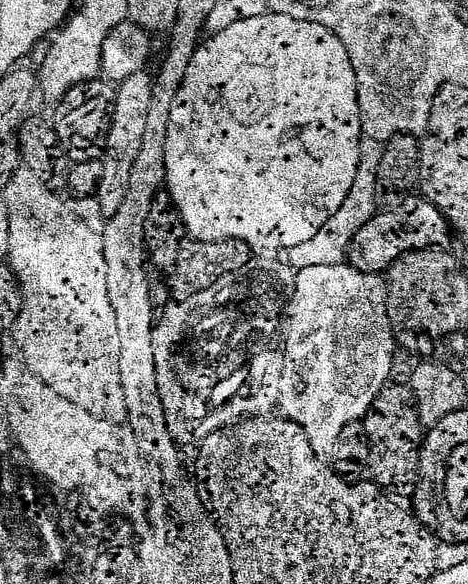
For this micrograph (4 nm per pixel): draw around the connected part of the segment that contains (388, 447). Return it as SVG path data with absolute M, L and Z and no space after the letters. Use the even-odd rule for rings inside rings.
M398 381L386 384L365 415L363 428L369 441L365 460L371 464L369 473L361 473L368 483L382 489L407 487L420 480L421 448L424 446L425 428L420 421L419 403L408 385Z

